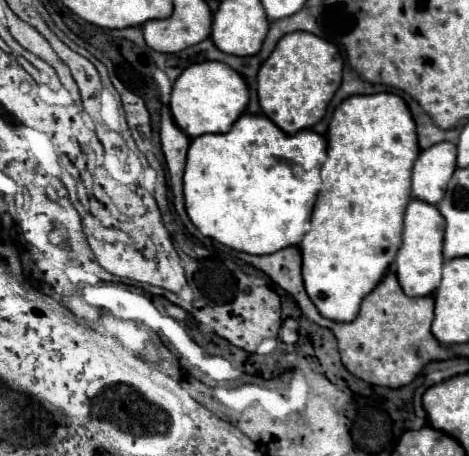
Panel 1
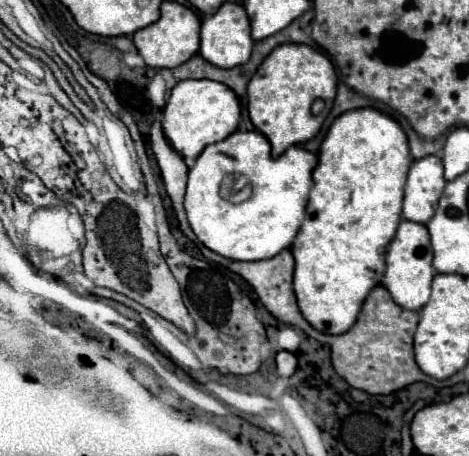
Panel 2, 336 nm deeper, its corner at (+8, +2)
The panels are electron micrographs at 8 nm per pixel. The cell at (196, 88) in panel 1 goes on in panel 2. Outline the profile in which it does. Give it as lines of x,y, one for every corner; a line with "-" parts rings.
182,80
172,88
172,94
164,106
164,136
182,158
200,156
208,144
216,144
228,138
240,122
241,106
239,98
224,84
214,80

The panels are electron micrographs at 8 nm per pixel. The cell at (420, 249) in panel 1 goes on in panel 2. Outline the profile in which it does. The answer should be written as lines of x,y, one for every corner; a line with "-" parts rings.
402,220
386,254
386,274
382,286
388,288
390,296
402,308
420,310
430,298
430,284
434,274
436,270
432,268
432,248
430,248
428,228
424,224

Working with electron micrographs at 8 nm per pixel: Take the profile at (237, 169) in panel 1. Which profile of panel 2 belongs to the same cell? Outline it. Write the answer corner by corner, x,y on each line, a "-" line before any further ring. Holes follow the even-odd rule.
234,132
226,140
206,146
188,172
184,200
194,234
212,252
240,262
266,260
290,248
304,220
316,164
318,156
302,146
292,146
282,156
272,158
270,144
260,132
-
232,172
238,174
236,190
246,184
252,186
252,196
242,204
230,204
218,194
222,178

